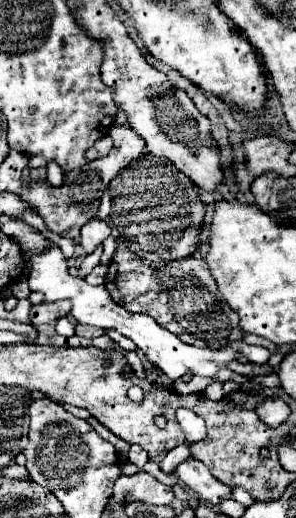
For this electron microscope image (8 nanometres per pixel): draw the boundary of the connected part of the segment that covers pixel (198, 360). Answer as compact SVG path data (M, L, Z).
M52 245L50 249L42 251L42 255L34 255L30 257L30 289L32 291L40 291L46 297L46 303L54 303L60 299L70 299L72 301L72 315L76 317L78 323L86 323L86 325L96 325L96 327L104 327L104 329L114 329L118 333L122 333L124 337L132 339L138 349L144 351L144 355L160 367L160 371L164 375L168 375L172 381L180 379L186 373L192 375L214 375L218 369L226 367L228 361L236 359L238 355L244 355L248 361L256 361L256 363L266 363L270 357L270 351L258 345L248 345L244 341L238 341L226 349L198 349L192 345L182 343L176 335L172 335L170 331L166 331L164 327L160 327L152 317L142 315L142 313L130 313L124 307L120 307L118 303L112 301L110 293L106 291L104 285L88 285L84 279L72 277L68 273L68 265L66 259L62 255L62 251Z

